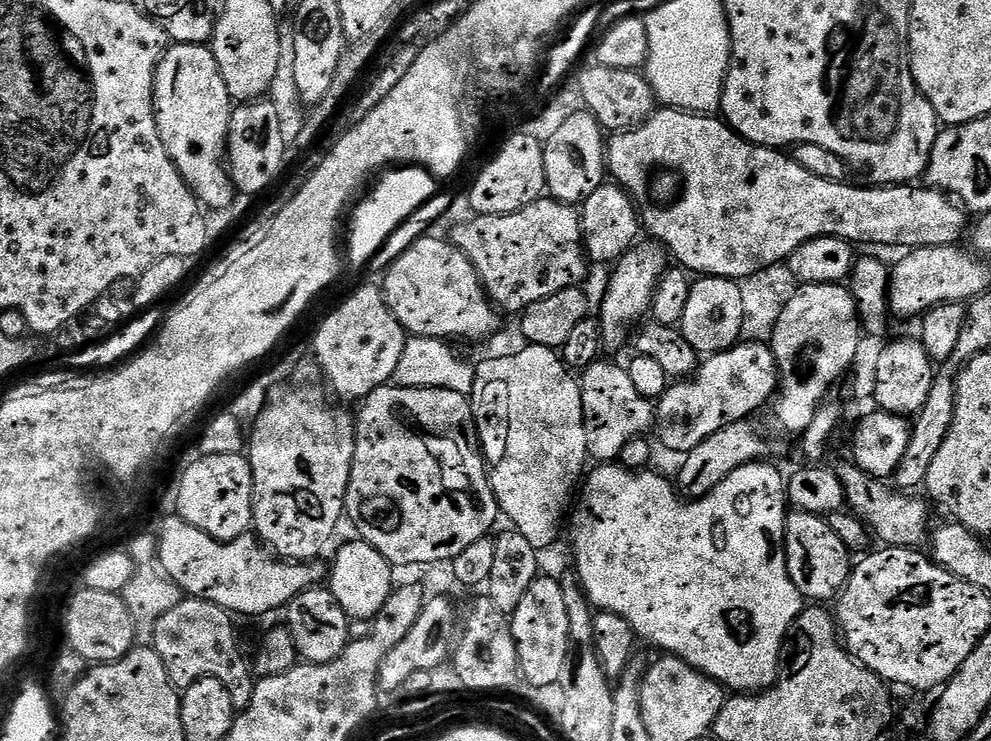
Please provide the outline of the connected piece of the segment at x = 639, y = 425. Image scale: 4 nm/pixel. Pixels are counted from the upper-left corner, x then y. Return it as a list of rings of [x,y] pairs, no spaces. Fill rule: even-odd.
[[[601,358],[586,369],[579,377],[582,390],[582,410],[586,426],[586,442],[588,454],[596,462],[612,462],[617,459],[626,446],[626,442],[639,440],[644,432],[653,427],[653,401],[642,398],[637,388],[630,382],[627,367],[607,364],[607,359]]]

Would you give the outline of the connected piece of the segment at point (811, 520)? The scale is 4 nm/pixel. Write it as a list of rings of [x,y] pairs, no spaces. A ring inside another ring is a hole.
[[[789,511],[784,527],[784,553],[786,566],[794,586],[798,586],[801,596],[808,602],[835,601],[852,576],[854,567],[853,553],[830,530],[827,519],[809,512]]]

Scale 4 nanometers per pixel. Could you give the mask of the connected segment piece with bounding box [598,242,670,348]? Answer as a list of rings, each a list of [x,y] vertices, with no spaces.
[[[640,242],[632,251],[620,257],[611,269],[612,277],[608,280],[608,289],[604,292],[604,301],[600,304],[598,323],[600,334],[605,345],[620,348],[624,339],[633,335],[638,322],[649,315],[656,287],[670,264],[670,256],[663,244]]]

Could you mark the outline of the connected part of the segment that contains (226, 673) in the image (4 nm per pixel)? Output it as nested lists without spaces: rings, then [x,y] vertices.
[[[191,598],[177,599],[176,604],[166,614],[162,614],[156,623],[156,629],[152,635],[151,647],[155,648],[158,658],[162,658],[162,666],[166,666],[168,680],[177,690],[189,688],[194,682],[202,678],[214,678],[226,686],[230,694],[232,704],[237,710],[250,706],[250,698],[256,689],[253,669],[244,661],[240,653],[240,640],[236,637],[236,624],[233,613],[228,612],[222,606],[205,600],[193,600]]]

